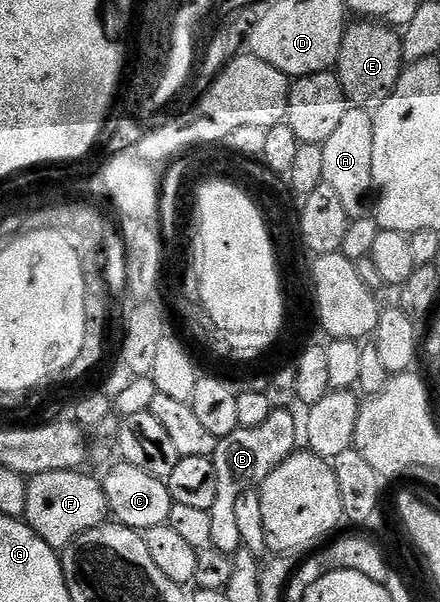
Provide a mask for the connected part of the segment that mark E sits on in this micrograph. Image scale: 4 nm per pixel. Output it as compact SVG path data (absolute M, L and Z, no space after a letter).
M377 22L353 23L346 27L335 71L350 105L372 114L379 106L383 106L383 102L387 102L401 77L401 37L392 27Z

